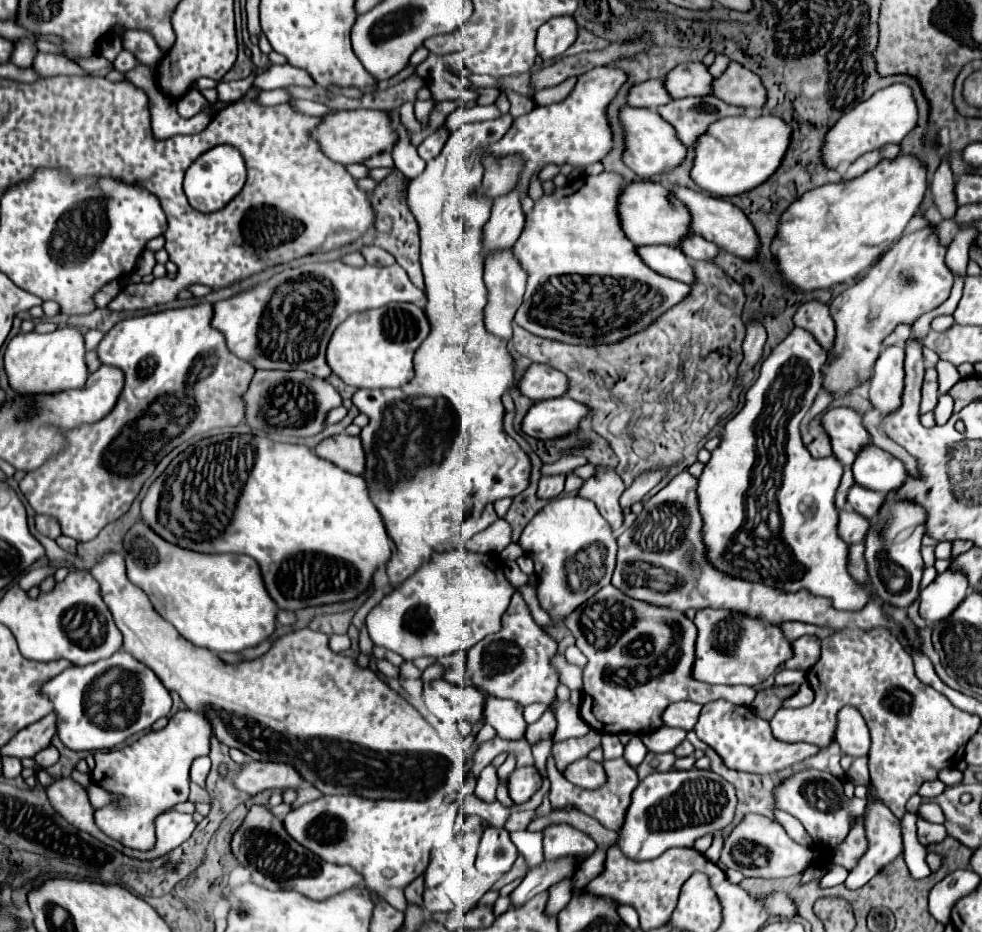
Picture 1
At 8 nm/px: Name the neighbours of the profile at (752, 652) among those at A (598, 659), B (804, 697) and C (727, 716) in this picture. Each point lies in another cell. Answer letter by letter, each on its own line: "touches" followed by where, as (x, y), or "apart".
A: touches (707, 681)
B: apart
C: apart

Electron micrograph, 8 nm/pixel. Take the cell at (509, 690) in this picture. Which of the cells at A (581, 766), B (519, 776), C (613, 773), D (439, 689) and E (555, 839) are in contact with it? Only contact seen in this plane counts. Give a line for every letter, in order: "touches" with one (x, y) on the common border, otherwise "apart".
A: apart
B: apart
C: apart
D: touches (480, 690)
E: apart

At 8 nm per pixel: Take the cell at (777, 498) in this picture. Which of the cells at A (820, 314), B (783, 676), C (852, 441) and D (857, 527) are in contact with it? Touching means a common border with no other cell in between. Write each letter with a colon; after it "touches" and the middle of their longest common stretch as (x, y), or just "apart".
A: touches (813, 336)
B: apart
C: touches (837, 459)
D: touches (837, 530)

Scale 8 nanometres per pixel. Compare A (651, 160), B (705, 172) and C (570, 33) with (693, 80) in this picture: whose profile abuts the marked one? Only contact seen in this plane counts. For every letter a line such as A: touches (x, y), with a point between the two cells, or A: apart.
A: apart
B: apart
C: apart

